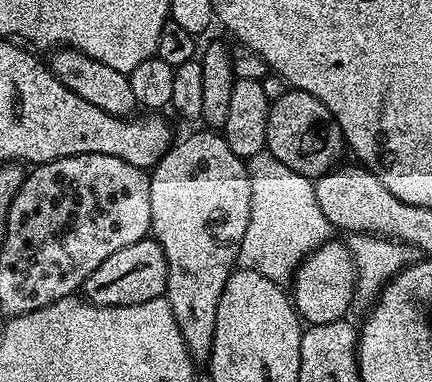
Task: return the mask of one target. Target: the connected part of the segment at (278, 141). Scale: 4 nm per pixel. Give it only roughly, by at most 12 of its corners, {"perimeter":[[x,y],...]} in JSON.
{"perimeter":[[294,88],[269,104],[267,152],[303,177],[346,153],[334,115]]}

